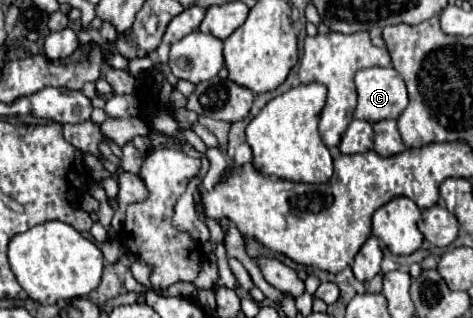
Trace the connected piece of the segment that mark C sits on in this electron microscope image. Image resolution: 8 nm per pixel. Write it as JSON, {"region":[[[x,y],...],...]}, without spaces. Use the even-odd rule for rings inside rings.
{"region":[[[368,67],[360,69],[354,77],[358,91],[356,119],[370,123],[382,119],[398,119],[408,105],[406,85],[394,67]]]}

